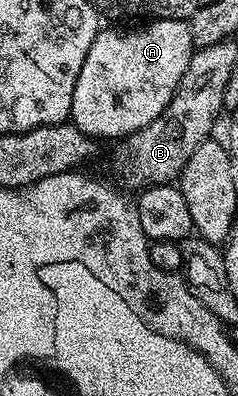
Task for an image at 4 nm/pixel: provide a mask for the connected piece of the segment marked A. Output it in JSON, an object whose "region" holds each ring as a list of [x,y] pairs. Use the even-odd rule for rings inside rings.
{"region":[[[151,19],[144,23],[147,23],[144,27],[135,27],[132,31],[107,31],[107,29],[101,29],[96,33],[93,45],[89,45],[89,53],[85,57],[85,65],[81,65],[81,73],[77,77],[77,85],[73,89],[73,105],[71,106],[70,122],[81,128],[86,135],[92,136],[96,140],[111,139],[110,141],[118,141],[133,134],[134,131],[140,131],[145,125],[149,125],[163,112],[165,105],[169,105],[173,93],[179,87],[181,77],[185,77],[185,69],[189,65],[193,50],[190,26],[181,19]]]}

